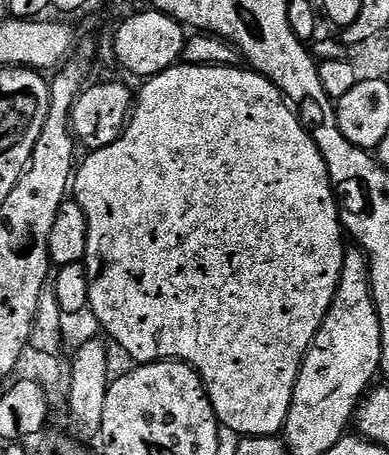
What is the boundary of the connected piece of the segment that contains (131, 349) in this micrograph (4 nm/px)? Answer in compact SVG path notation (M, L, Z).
M176 65L160 75L151 76L140 87L143 88L137 91L122 137L105 149L90 152L73 175L73 199L81 205L87 222L85 266L89 277L90 314L95 314L96 321L111 334L110 342L115 342L125 354L132 355L136 364L154 363L157 357L166 357L188 363L198 371L215 416L226 430L228 427L236 431L239 437L278 436L281 425L287 422L287 409L303 367L303 358L311 350L311 343L333 301L343 268L345 232L339 222L339 205L335 202L327 166L311 134L299 124L282 93L255 71L239 65Z

